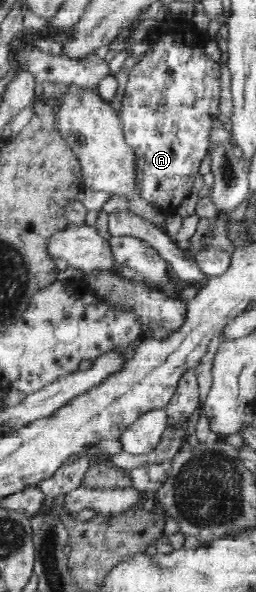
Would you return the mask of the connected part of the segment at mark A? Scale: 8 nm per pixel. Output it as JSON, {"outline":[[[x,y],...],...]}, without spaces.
{"outline":[[[184,38],[178,42],[172,40],[172,44],[168,42],[170,40],[162,39],[159,48],[156,40],[141,56],[140,61],[134,64],[119,111],[126,142],[132,145],[138,155],[136,163],[142,181],[142,195],[150,203],[160,205],[166,213],[174,211],[190,195],[194,178],[200,172],[200,162],[209,152],[210,132],[214,130],[214,122],[219,120],[219,78],[222,76],[218,62],[210,58],[202,48],[186,46]]]}

